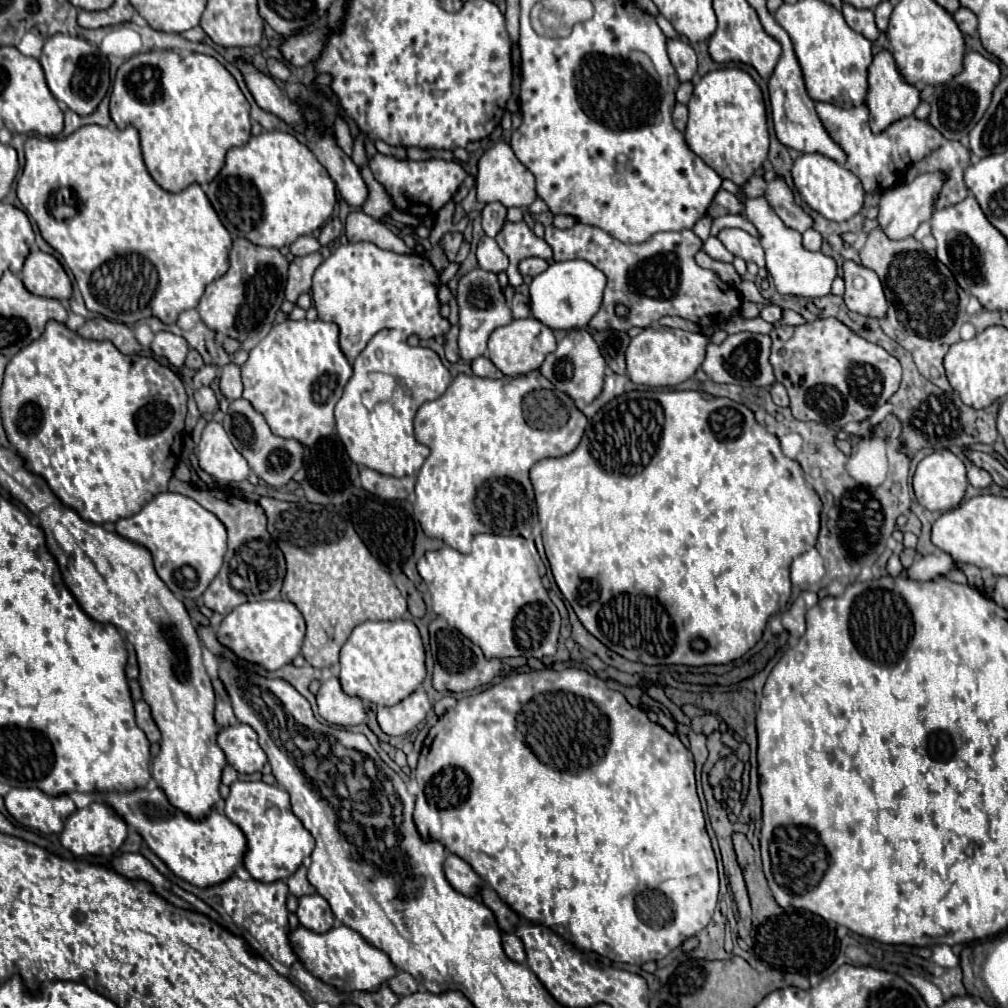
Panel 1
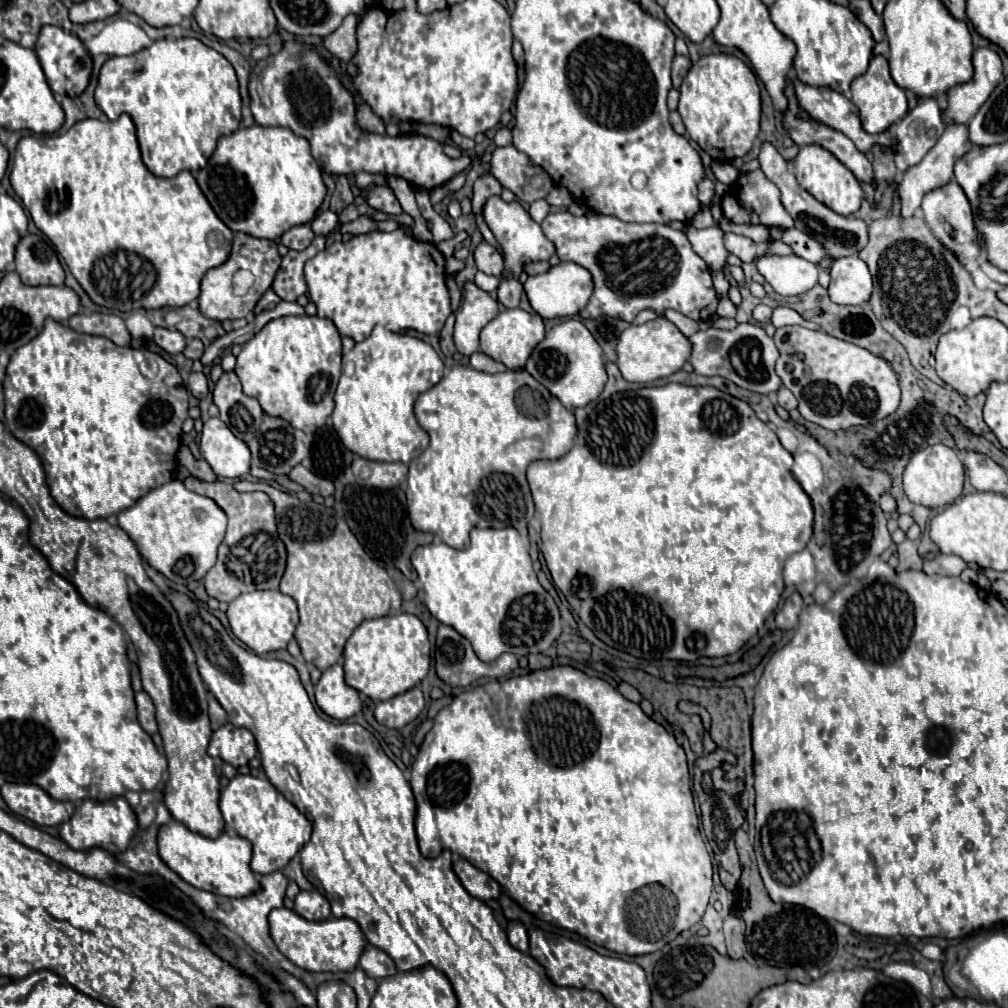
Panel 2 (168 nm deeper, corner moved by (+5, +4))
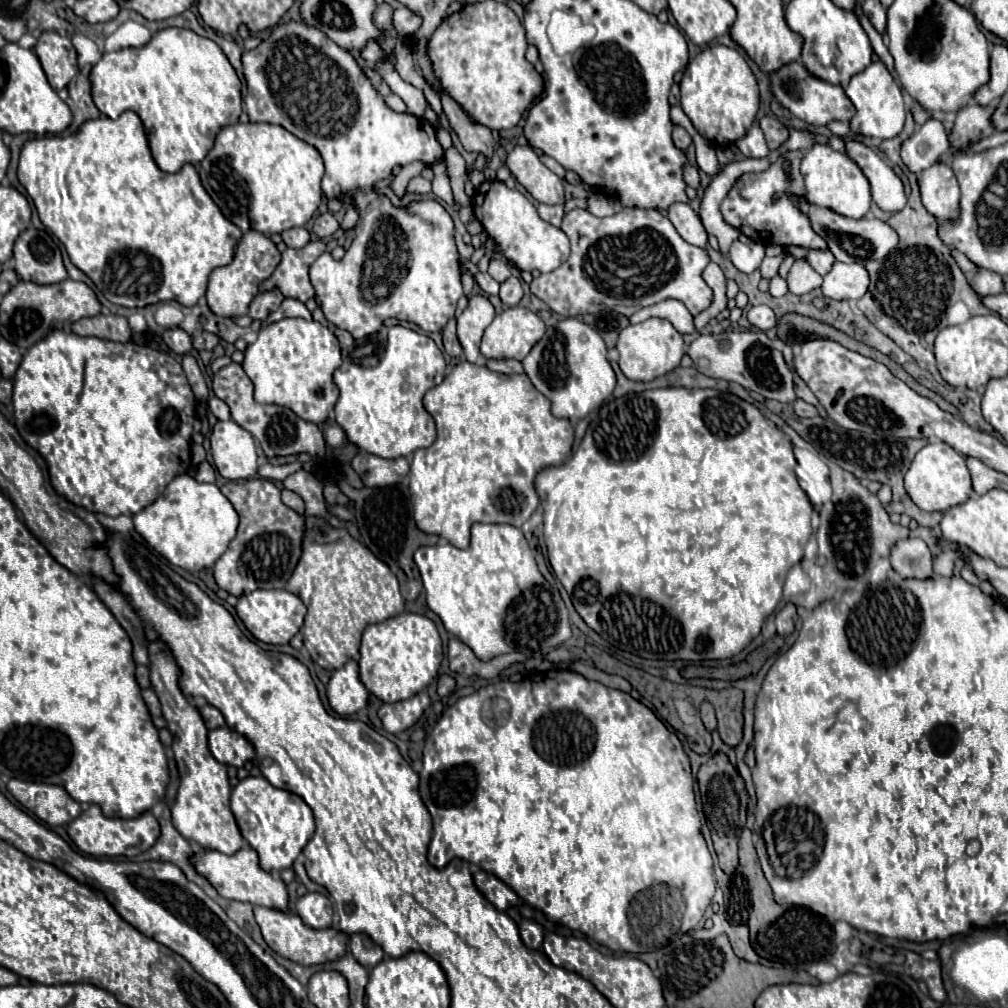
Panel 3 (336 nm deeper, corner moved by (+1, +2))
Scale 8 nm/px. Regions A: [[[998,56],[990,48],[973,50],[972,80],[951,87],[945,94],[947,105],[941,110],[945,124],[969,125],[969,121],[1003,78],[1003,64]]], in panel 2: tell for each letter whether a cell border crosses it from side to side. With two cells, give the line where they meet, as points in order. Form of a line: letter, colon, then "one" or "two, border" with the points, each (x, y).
A: one

